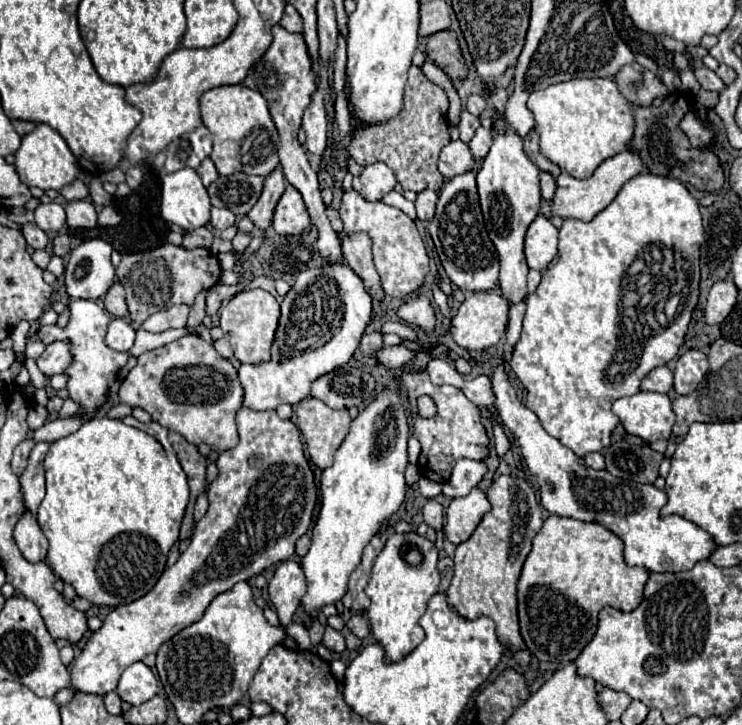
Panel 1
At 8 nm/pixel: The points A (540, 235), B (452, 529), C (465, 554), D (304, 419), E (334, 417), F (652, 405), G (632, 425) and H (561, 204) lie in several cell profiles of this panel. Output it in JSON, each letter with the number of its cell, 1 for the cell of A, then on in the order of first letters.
{"A":1,"B":2,"C":3,"D":4,"E":4,"F":5,"G":5,"H":6}

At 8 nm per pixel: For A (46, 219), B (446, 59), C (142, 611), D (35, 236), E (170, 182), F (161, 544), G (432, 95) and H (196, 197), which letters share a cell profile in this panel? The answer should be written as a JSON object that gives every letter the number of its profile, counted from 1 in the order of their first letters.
{"A":1,"B":2,"C":3,"D":4,"E":5,"F":6,"G":7,"H":5}

